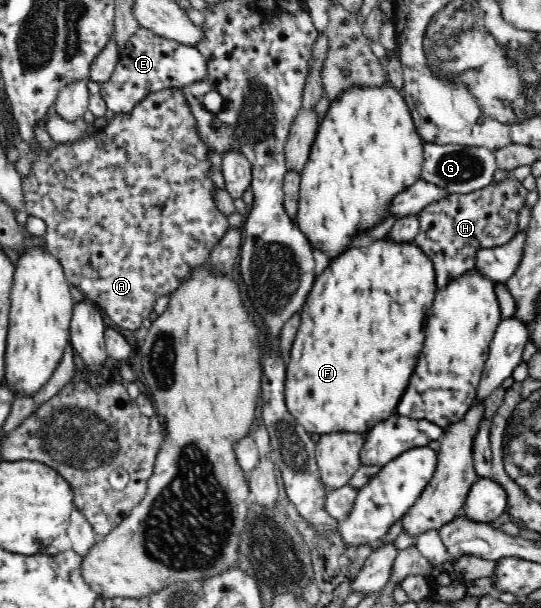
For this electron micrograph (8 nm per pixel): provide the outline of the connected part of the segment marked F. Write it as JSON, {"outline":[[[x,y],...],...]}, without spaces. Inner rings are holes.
{"outline":[[[390,236],[375,239],[365,247],[354,245],[346,248],[342,253],[336,255],[335,259],[330,259],[327,267],[315,277],[311,290],[308,291],[304,305],[300,311],[301,322],[295,335],[291,349],[291,355],[286,362],[285,379],[285,400],[289,412],[294,419],[309,434],[327,434],[335,431],[354,431],[370,430],[375,423],[385,420],[395,413],[396,404],[400,401],[400,396],[407,388],[412,372],[415,370],[416,361],[422,351],[425,341],[426,322],[431,311],[432,302],[435,298],[436,270],[432,258],[416,244],[416,240],[398,242],[392,240]]]}

